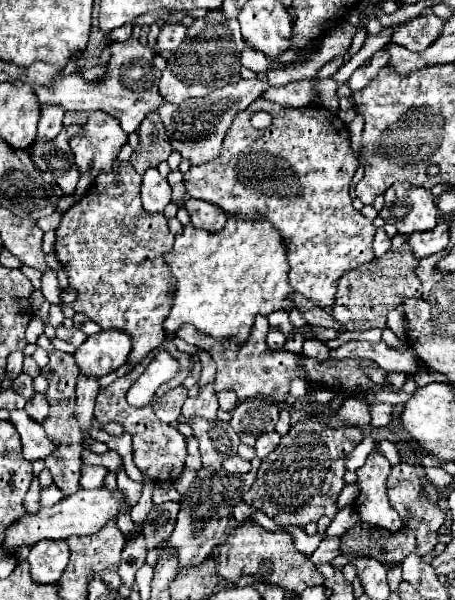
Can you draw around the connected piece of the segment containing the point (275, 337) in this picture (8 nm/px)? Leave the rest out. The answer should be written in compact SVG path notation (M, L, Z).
M270 327L270 331L268 331L268 337L266 337L266 345L268 345L268 349L272 349L272 351L278 351L278 349L282 349L284 341L286 341L286 335L282 335L282 331L278 331L278 329Z

